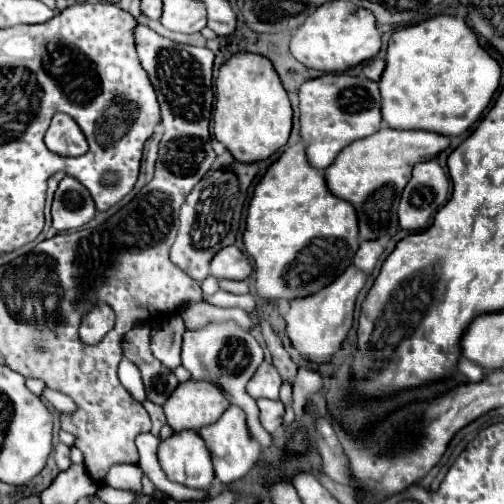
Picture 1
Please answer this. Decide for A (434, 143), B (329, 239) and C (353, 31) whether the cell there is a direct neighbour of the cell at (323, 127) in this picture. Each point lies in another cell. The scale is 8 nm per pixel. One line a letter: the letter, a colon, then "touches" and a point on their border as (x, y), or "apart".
A: touches (351, 143)
B: touches (307, 157)
C: touches (333, 72)

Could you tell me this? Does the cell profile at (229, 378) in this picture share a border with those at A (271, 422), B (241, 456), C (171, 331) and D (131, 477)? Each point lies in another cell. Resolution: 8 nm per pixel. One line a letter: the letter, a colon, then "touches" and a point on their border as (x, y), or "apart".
A: touches (259, 419)
B: touches (247, 425)
C: touches (180, 347)
D: apart

